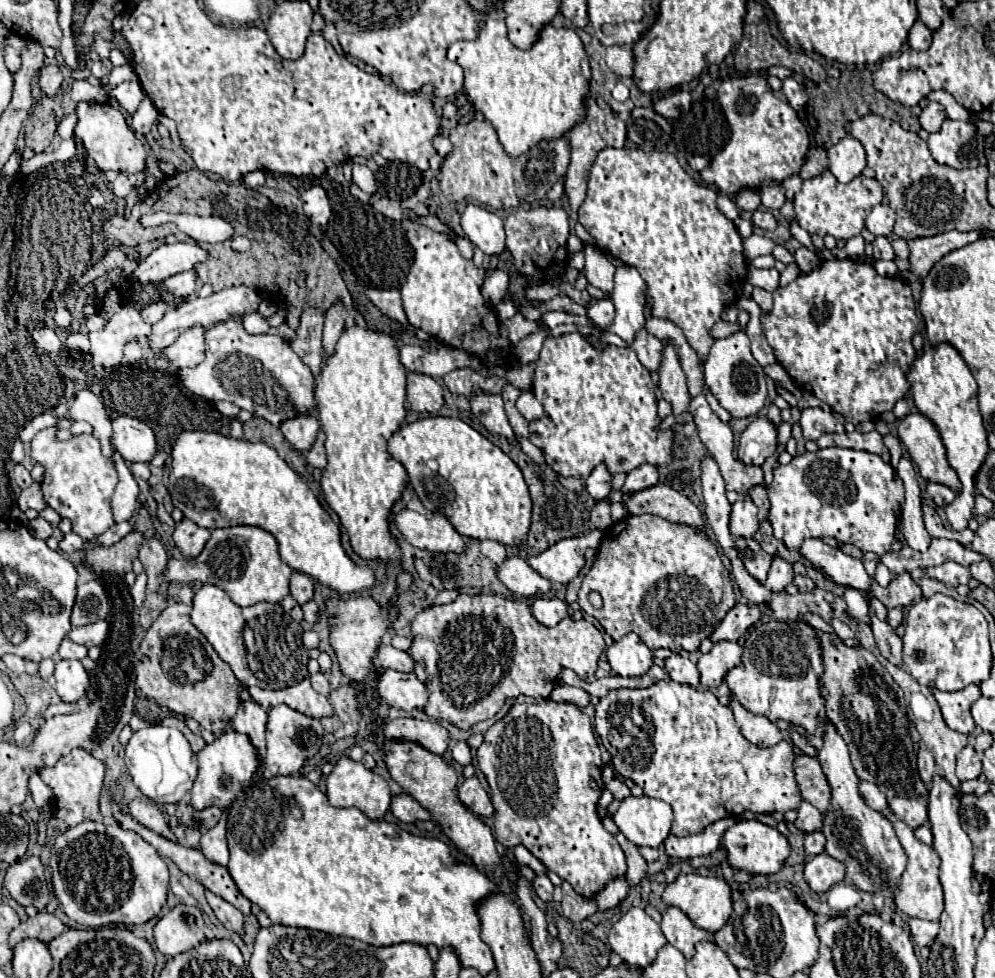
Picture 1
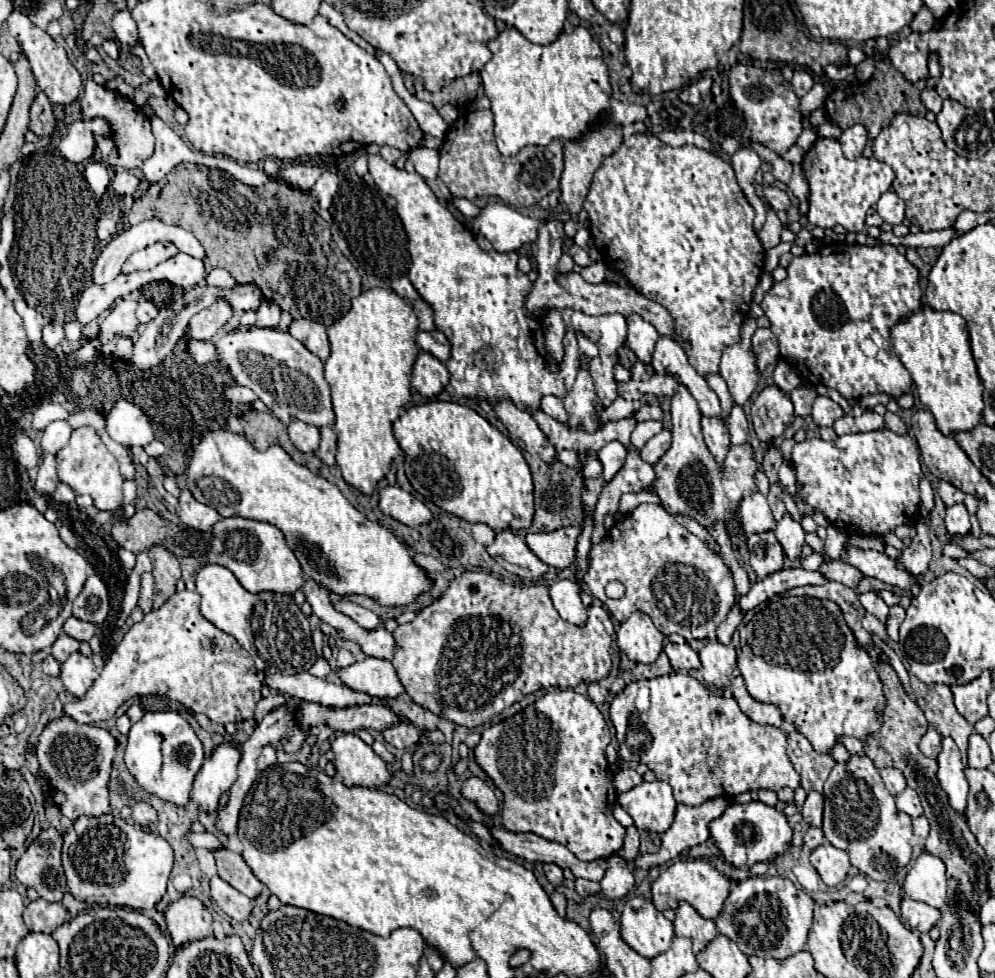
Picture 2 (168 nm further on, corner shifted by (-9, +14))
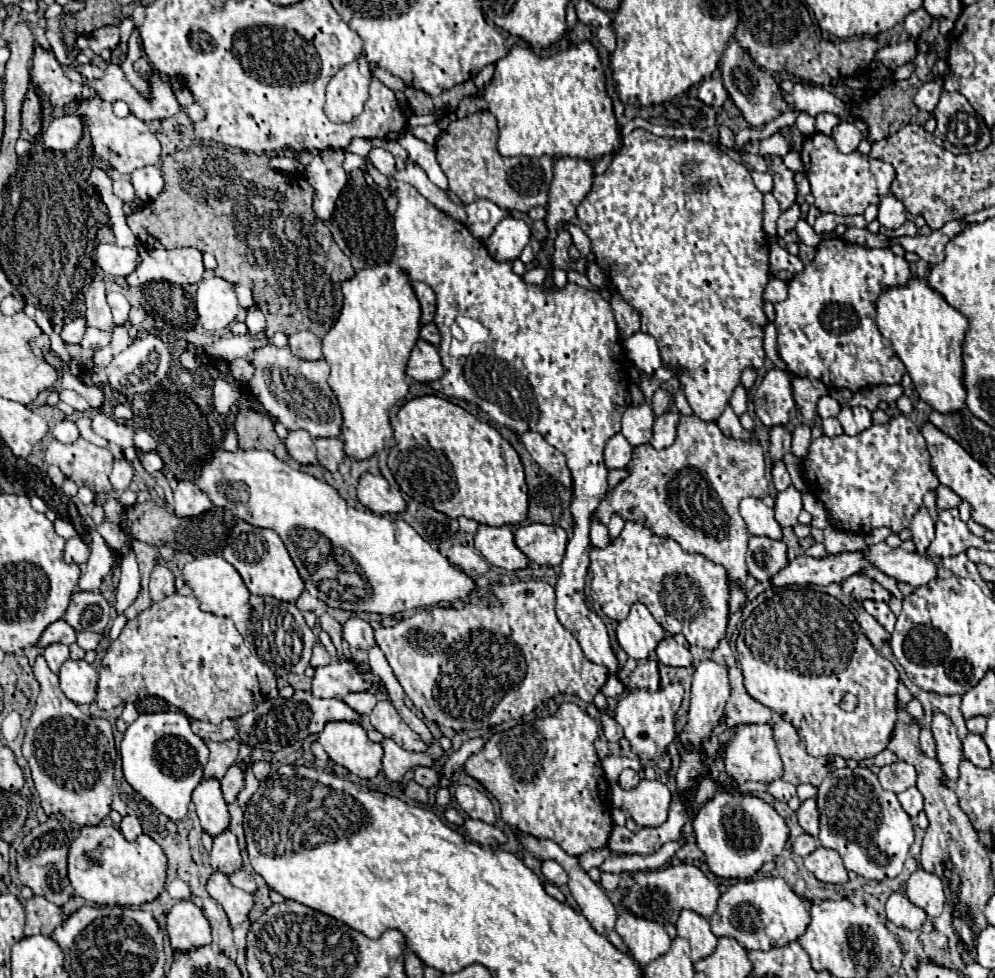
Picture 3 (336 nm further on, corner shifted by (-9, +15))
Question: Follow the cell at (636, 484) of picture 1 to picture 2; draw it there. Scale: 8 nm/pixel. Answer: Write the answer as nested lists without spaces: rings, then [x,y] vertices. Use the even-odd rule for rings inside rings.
[[[662,429],[662,431],[656,433],[652,439],[648,439],[648,443],[644,445],[644,449],[640,451],[640,457],[642,457],[646,463],[656,463],[656,461],[668,451],[670,439],[672,439],[670,429]]]

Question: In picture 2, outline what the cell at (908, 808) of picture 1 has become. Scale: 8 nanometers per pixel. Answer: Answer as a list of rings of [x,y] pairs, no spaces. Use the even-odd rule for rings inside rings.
[[[906,787],[900,795],[896,795],[896,805],[898,805],[900,811],[908,813],[912,819],[922,815],[922,805],[920,805],[918,793],[912,787]]]

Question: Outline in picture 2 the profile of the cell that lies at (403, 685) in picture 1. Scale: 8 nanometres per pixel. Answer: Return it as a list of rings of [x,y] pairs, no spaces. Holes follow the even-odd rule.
[[[366,657],[364,661],[356,661],[348,667],[338,669],[338,677],[350,689],[362,691],[374,697],[394,699],[396,695],[404,693],[392,663],[376,657]]]

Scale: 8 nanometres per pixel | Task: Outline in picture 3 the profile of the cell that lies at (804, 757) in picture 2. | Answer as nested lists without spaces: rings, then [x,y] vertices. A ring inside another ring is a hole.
[[[786,720],[774,722],[772,730],[784,762],[782,778],[794,786],[802,782],[818,786],[824,780],[824,776],[828,776],[828,772],[834,772],[836,768],[846,766],[846,762],[838,756],[822,756],[822,758],[808,756],[804,740],[798,736],[796,728]]]

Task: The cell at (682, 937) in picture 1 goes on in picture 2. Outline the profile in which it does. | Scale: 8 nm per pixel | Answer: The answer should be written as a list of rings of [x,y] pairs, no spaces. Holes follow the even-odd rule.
[[[680,901],[678,909],[676,909],[674,929],[676,929],[678,937],[688,937],[692,941],[694,953],[700,953],[718,935],[714,921],[698,915],[698,911],[694,907],[690,907],[686,901]]]

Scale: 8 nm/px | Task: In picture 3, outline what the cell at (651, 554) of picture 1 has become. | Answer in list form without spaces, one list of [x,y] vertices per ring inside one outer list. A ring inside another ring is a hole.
[[[628,520],[622,534],[606,548],[590,552],[592,600],[614,620],[624,620],[630,606],[642,602],[654,620],[670,634],[682,634],[692,646],[714,650],[728,624],[728,576],[720,564],[702,554],[690,554],[666,536],[654,534],[644,520]]]

